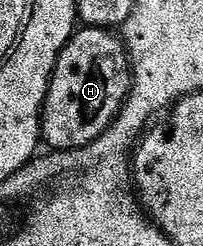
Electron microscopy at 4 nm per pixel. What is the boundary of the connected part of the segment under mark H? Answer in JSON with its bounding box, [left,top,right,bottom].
[40,26,132,152]

